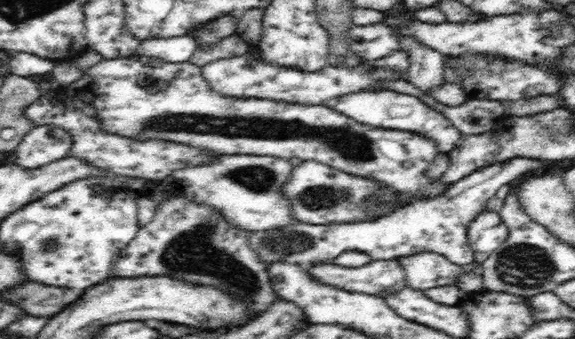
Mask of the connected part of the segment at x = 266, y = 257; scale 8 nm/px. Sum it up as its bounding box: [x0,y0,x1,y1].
[248,156,553,268]

